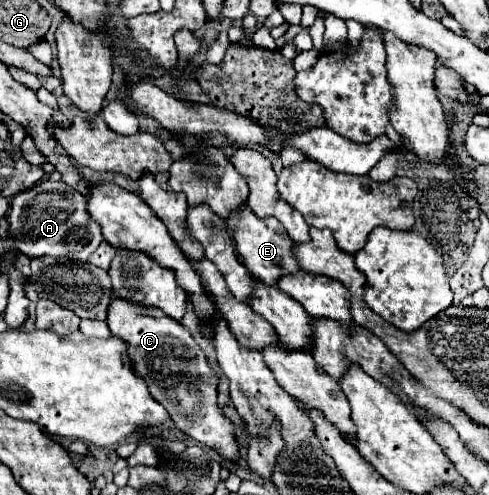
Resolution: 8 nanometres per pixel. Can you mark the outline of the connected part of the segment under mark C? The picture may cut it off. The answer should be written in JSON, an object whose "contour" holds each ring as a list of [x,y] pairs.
{"contour":[[[115,298],[109,306],[107,326],[111,334],[125,340],[131,358],[131,368],[147,382],[151,396],[169,412],[175,428],[189,438],[213,448],[229,462],[239,460],[239,442],[235,438],[233,422],[217,406],[219,378],[207,364],[205,354],[177,320],[157,312],[157,308],[145,308]]]}

